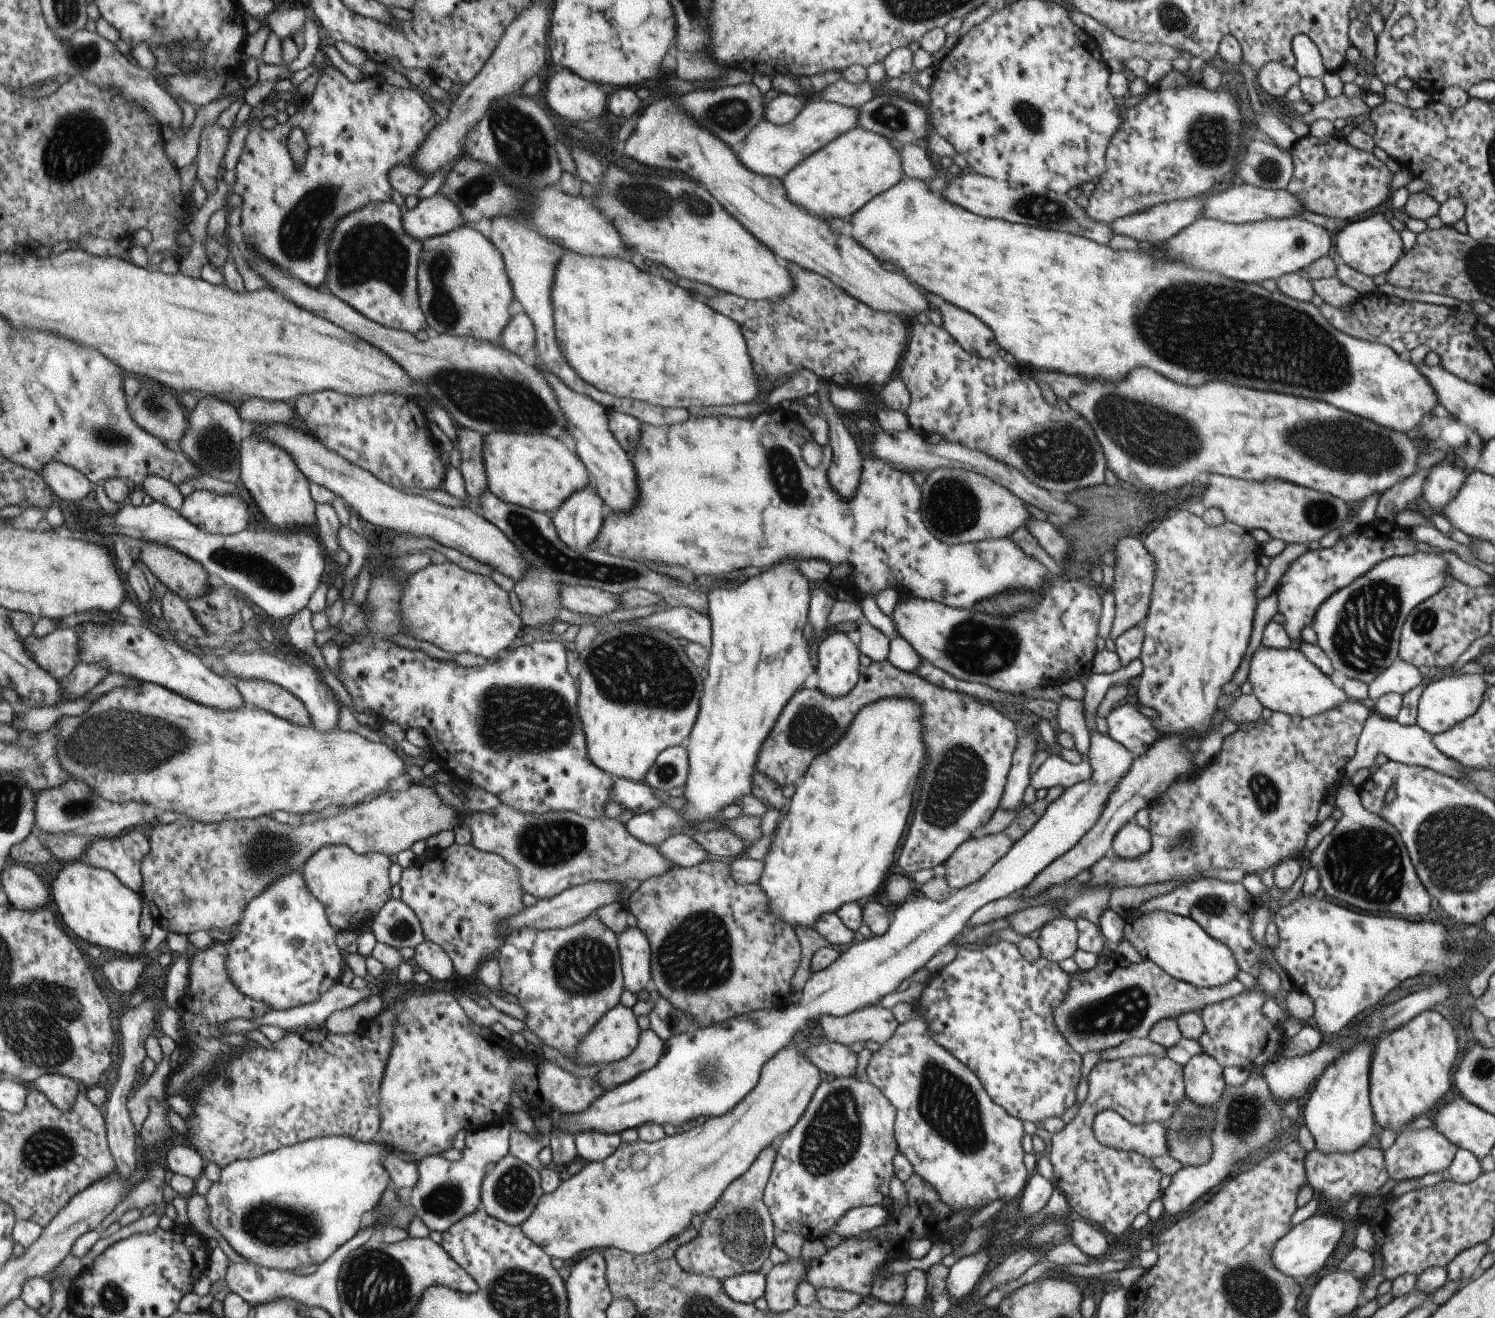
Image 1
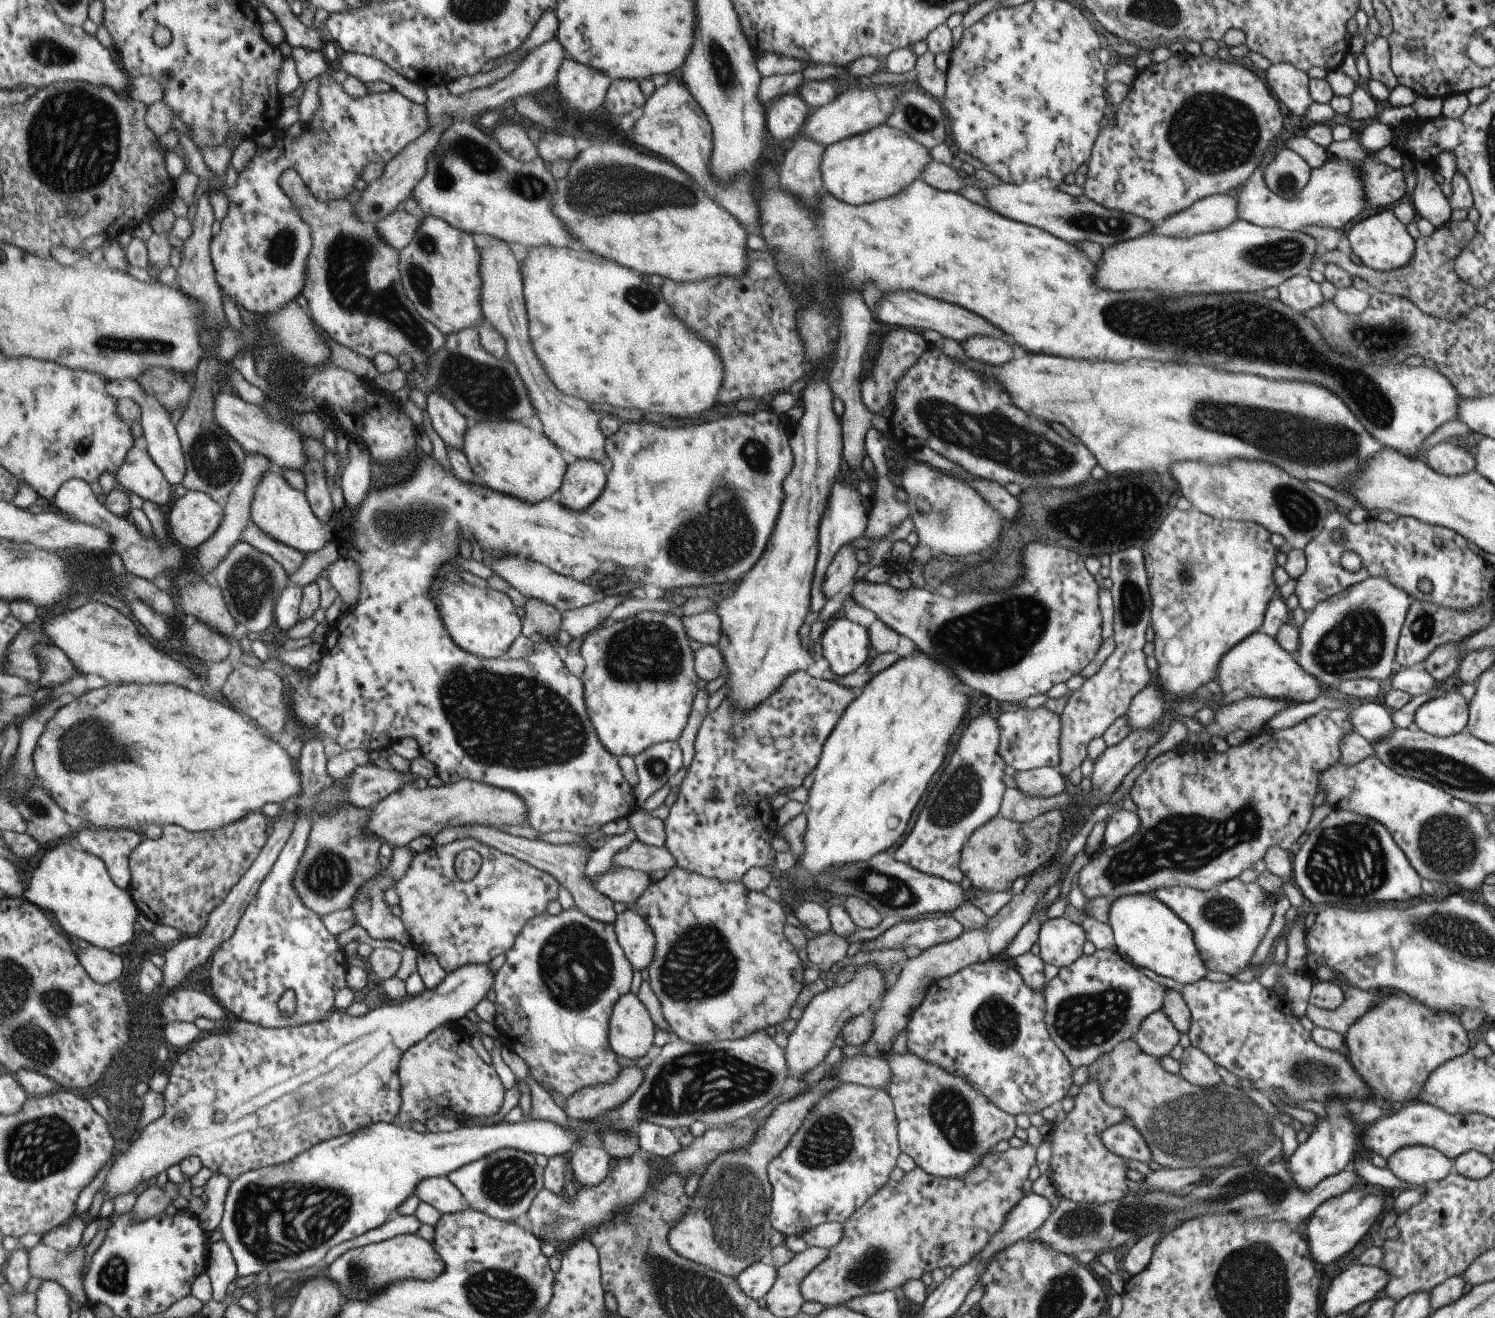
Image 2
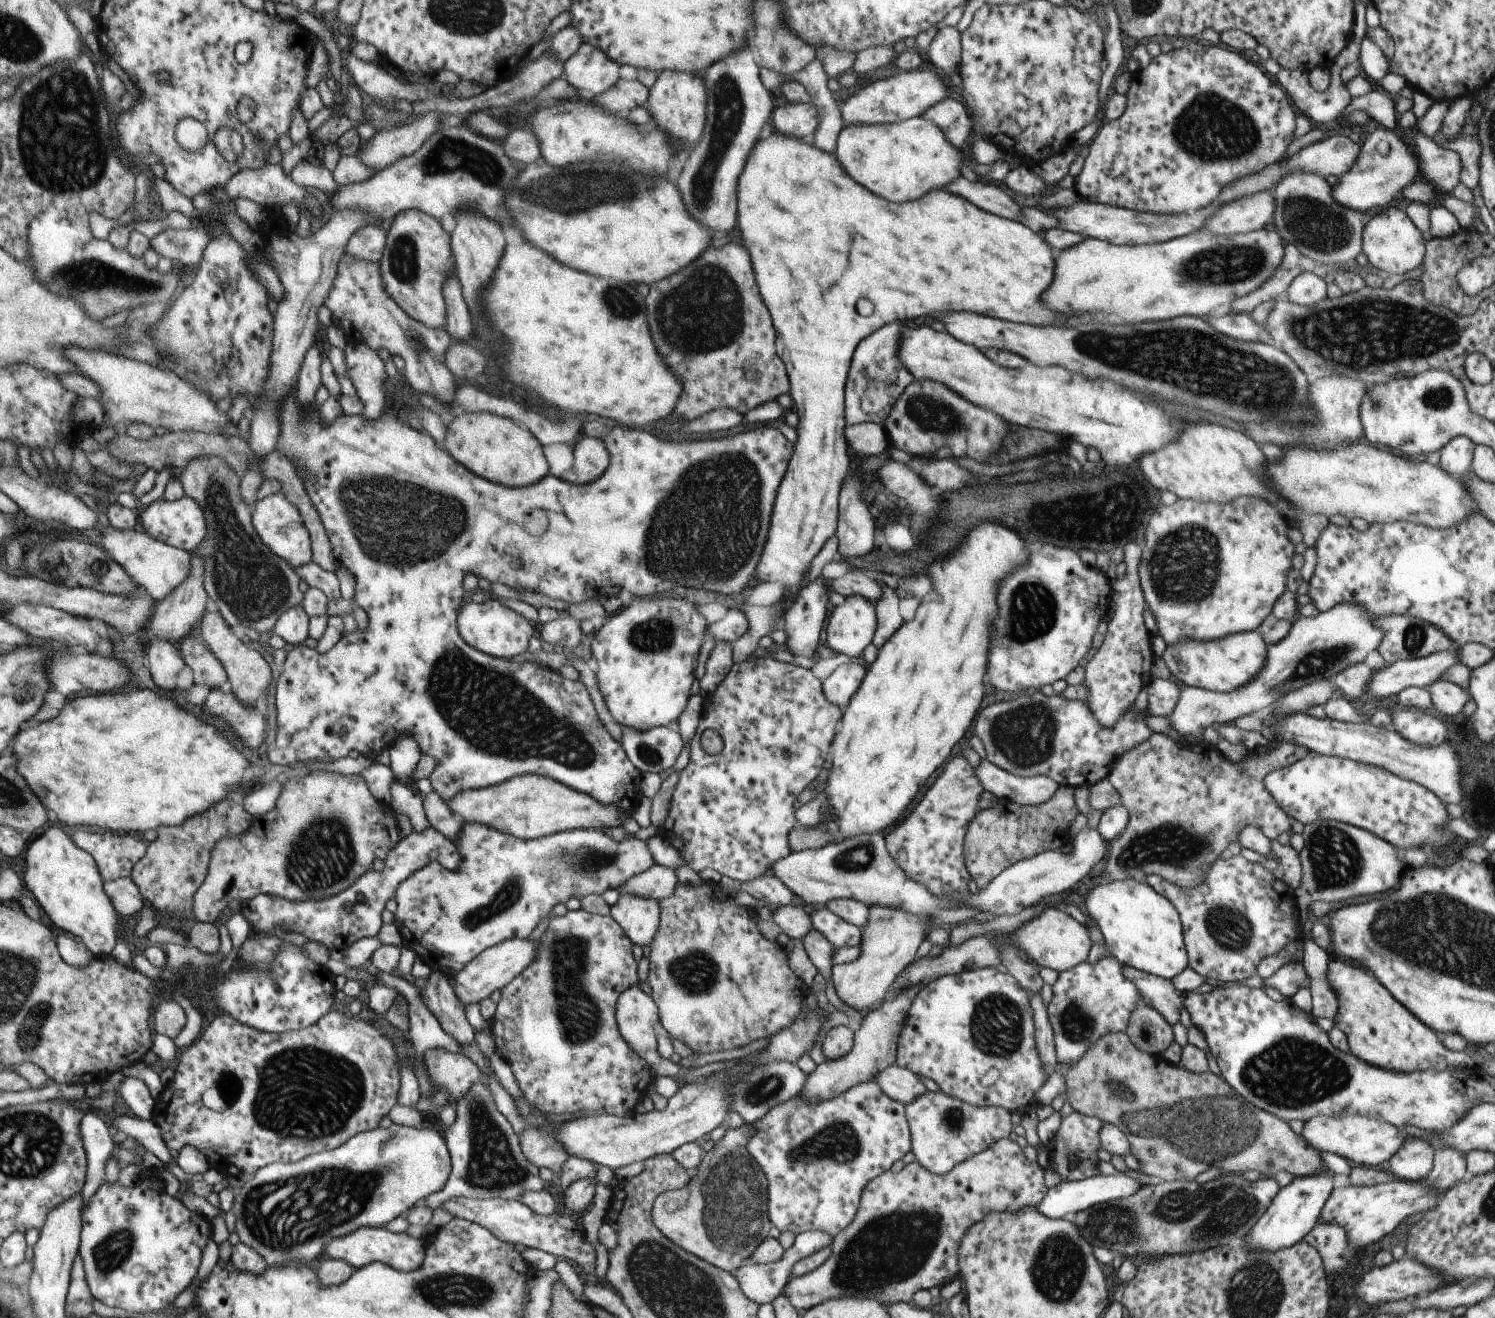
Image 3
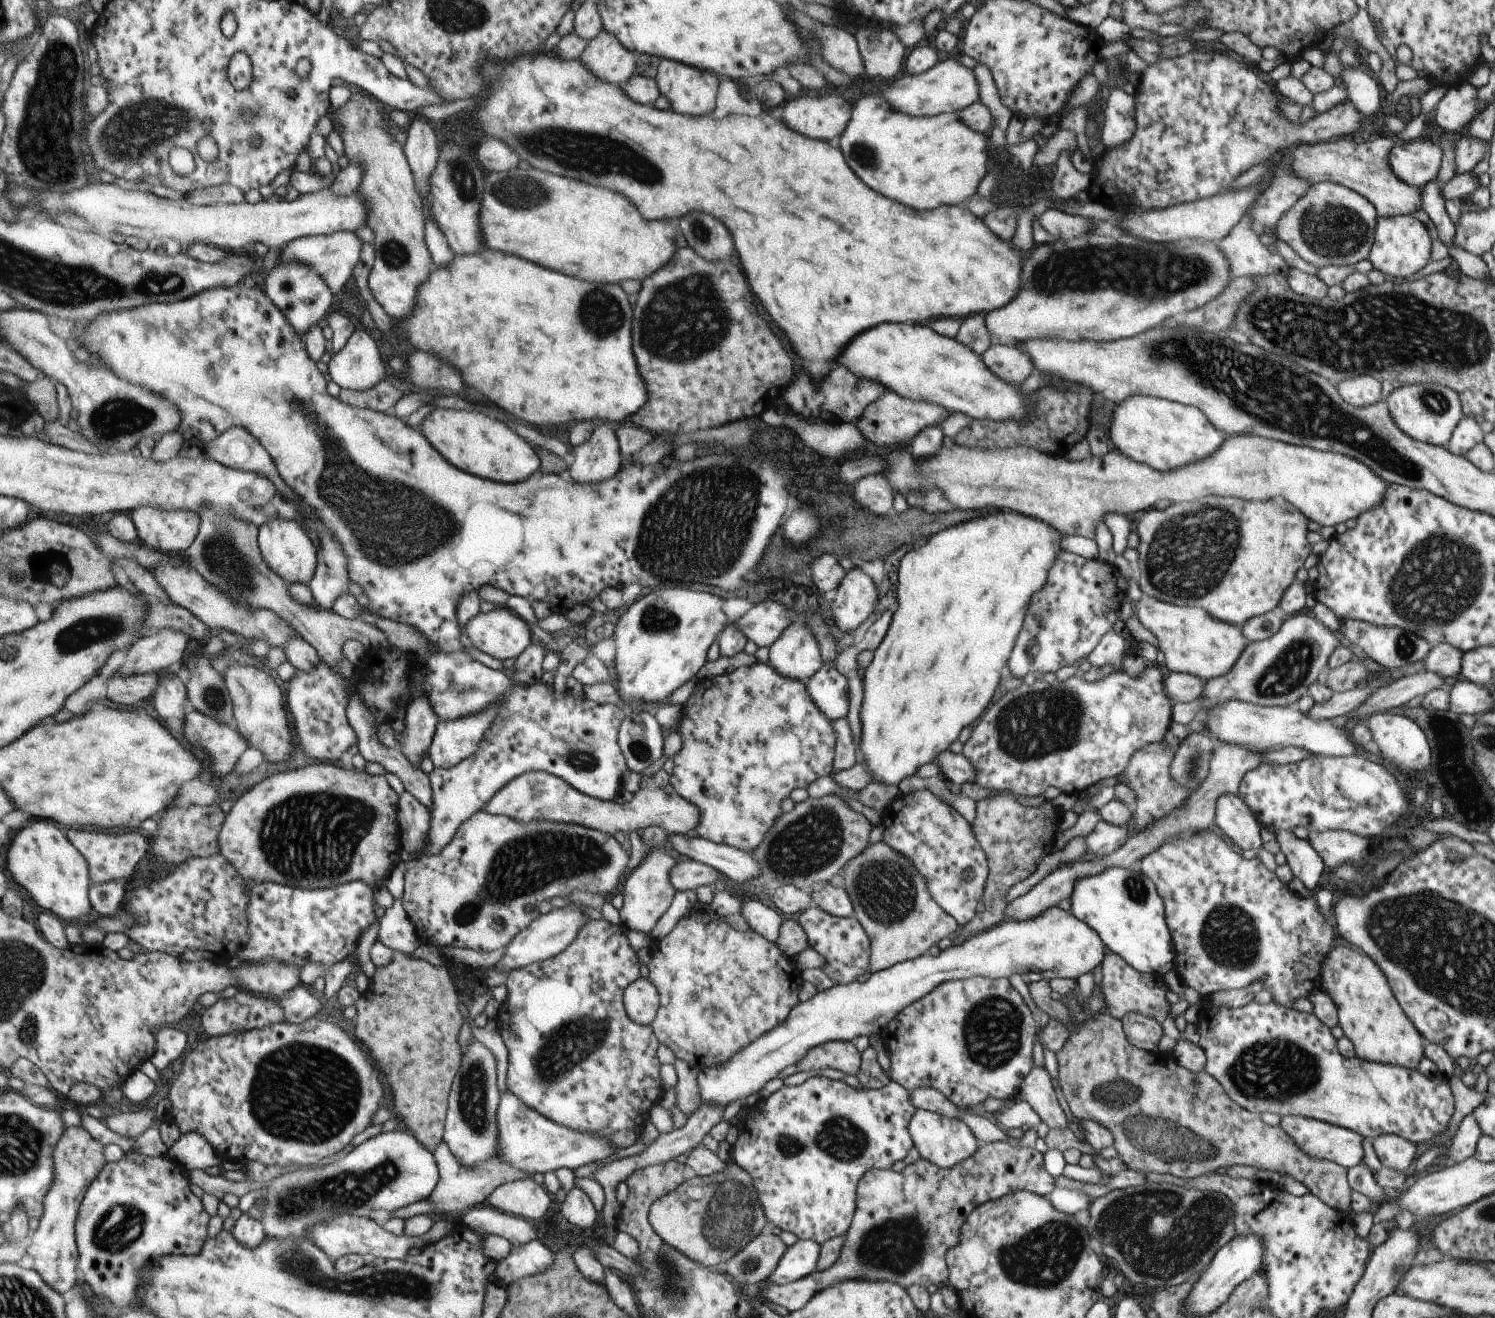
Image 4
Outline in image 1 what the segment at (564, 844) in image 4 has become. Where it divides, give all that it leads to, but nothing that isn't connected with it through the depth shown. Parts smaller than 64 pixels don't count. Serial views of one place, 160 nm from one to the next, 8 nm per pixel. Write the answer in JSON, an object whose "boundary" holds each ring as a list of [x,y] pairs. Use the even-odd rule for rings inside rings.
{"boundary":[[[675,835],[657,845],[659,854],[675,867],[690,867],[710,859],[690,835]],[[451,843],[442,849],[426,849],[414,857],[411,866],[400,870],[398,881],[400,900],[419,921],[424,941],[439,945],[451,961],[457,976],[475,976],[475,970],[486,958],[495,957],[506,938],[504,921],[520,913],[527,906],[521,901],[525,894],[518,881],[516,868],[499,855],[483,852],[471,843]]]}

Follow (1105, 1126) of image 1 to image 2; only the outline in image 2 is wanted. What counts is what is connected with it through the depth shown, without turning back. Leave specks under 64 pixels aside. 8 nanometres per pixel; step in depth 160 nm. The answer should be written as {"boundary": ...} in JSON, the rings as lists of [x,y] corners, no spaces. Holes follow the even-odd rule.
{"boundary":[[[1123,1120],[1103,1128],[1100,1139],[1109,1152],[1121,1157],[1125,1162],[1129,1160],[1147,1162],[1151,1159],[1149,1147],[1129,1121]]]}

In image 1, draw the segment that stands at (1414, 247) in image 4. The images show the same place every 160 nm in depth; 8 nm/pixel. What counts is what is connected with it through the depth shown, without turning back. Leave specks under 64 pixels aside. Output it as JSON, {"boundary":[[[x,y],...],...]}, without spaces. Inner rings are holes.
{"boundary":[[[1381,213],[1357,220],[1357,222],[1348,221],[1335,236],[1337,259],[1368,277],[1385,274],[1402,255],[1401,239],[1397,232]]]}

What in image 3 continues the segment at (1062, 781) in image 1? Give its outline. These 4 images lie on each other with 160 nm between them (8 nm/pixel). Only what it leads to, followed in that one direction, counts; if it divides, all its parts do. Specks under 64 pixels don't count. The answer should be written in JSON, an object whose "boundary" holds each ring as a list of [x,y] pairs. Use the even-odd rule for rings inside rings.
{"boundary":[[[980,758],[972,768],[974,777],[983,791],[997,799],[1009,799],[1020,805],[1036,805],[1053,796],[1058,784],[1049,777],[1018,777]]]}

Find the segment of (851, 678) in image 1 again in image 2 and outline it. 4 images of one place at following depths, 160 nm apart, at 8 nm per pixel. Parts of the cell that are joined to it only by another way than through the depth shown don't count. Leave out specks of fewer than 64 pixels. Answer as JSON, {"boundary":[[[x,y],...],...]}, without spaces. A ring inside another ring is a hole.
{"boundary":[[[836,614],[822,630],[817,643],[832,675],[842,677],[865,666],[870,640],[867,627]]]}

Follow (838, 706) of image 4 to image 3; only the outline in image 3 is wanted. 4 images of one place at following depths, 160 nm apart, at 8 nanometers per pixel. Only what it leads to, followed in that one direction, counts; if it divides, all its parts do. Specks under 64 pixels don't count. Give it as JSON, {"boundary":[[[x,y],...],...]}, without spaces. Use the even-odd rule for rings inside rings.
{"boundary":[[[858,660],[841,661],[822,684],[823,696],[835,706],[846,706],[855,694],[865,673],[866,666]]]}

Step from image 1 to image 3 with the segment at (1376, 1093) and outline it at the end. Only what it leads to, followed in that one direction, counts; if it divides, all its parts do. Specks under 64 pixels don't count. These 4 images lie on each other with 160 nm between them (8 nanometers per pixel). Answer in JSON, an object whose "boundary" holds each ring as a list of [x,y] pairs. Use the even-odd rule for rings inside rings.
{"boundary":[[[1328,955],[1327,980],[1335,991],[1338,1009],[1333,1018],[1348,1042],[1350,1053],[1364,1063],[1376,1067],[1410,1073],[1426,1069],[1473,1069],[1468,1053],[1451,1052],[1440,1041],[1440,1036],[1421,1024],[1399,1001],[1373,978],[1371,972],[1335,955]],[[1288,962],[1280,966],[1271,976],[1264,978],[1260,989],[1271,986],[1279,994],[1291,998],[1299,988],[1309,987],[1309,981],[1300,962]]]}

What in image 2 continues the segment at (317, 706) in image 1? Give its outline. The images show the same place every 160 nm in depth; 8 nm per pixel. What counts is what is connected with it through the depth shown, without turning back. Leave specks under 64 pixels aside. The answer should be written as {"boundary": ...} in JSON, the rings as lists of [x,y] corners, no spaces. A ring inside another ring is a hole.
{"boundary":[[[314,733],[314,736],[308,737],[305,739],[302,747],[299,752],[299,761],[296,764],[296,768],[298,769],[298,779],[300,780],[300,789],[299,794],[296,796],[296,811],[294,812],[294,821],[292,822],[291,830],[289,831],[287,837],[287,844],[285,848],[282,850],[280,857],[277,859],[275,866],[270,870],[270,873],[266,876],[266,879],[263,881],[259,892],[255,895],[253,902],[246,908],[244,915],[241,917],[239,924],[237,925],[237,930],[235,934],[227,941],[224,942],[217,950],[215,950],[210,968],[210,987],[212,988],[213,996],[219,1001],[219,1004],[229,1012],[232,1012],[236,1019],[243,1019],[244,1021],[261,1025],[262,1027],[267,1027],[270,1029],[280,1029],[285,1027],[294,1027],[304,1024],[309,1024],[312,1022],[317,1022],[321,1020],[329,1010],[331,1010],[331,1006],[333,1006],[333,996],[335,996],[335,992],[339,990],[339,988],[343,988],[345,986],[346,974],[345,974],[345,958],[343,958],[343,954],[341,954],[341,950],[335,946],[335,940],[333,940],[332,934],[327,934],[327,929],[323,926],[323,923],[319,920],[319,917],[313,910],[307,908],[305,904],[303,904],[303,900],[299,898],[298,894],[294,891],[293,880],[295,880],[295,874],[297,874],[297,866],[299,866],[299,862],[302,858],[303,851],[306,850],[307,840],[309,838],[310,832],[310,824],[312,821],[312,806],[316,798],[321,794],[322,788],[326,784],[326,779],[328,778],[328,774],[325,771],[325,762],[326,758],[324,756],[324,747],[319,739],[317,733]],[[287,990],[291,990],[294,992],[296,1005],[295,1011],[292,1016],[285,1017],[283,1016],[283,1012],[279,1010],[279,1000],[281,1000],[281,996],[287,992]]]}

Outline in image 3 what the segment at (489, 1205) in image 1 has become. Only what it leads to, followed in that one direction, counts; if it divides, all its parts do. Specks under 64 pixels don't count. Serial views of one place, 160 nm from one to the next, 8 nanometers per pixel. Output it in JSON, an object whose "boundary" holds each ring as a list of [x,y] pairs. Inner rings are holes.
{"boundary":[[[486,1081],[471,1085],[466,1096],[455,1099],[451,1105],[455,1118],[449,1127],[444,1126],[442,1137],[449,1153],[450,1173],[443,1188],[430,1194],[421,1204],[432,1210],[451,1198],[497,1196],[499,1199],[518,1200],[521,1191],[542,1190],[541,1186],[546,1183],[539,1179],[538,1168],[522,1157],[518,1136],[497,1110]]]}

